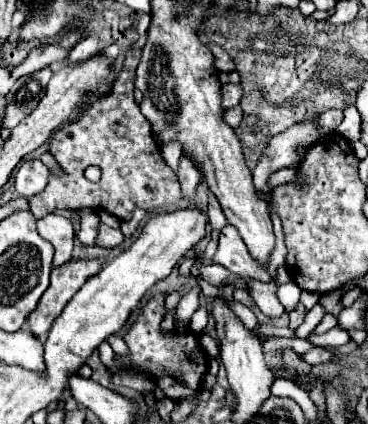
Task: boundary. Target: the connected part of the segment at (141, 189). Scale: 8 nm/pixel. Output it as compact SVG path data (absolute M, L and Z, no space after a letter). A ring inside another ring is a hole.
M133 46L133 52L125 54L123 70L115 80L113 90L91 104L75 122L57 130L51 138L49 152L61 166L63 174L51 174L45 190L27 198L29 212L35 220L57 210L75 210L81 206L103 208L119 220L129 220L135 208L155 210L161 206L175 206L181 200L177 174L161 158L149 120L143 118L139 106L133 102L133 76L139 58L141 48ZM85 166L99 166L103 172L101 180L89 182L83 176Z

